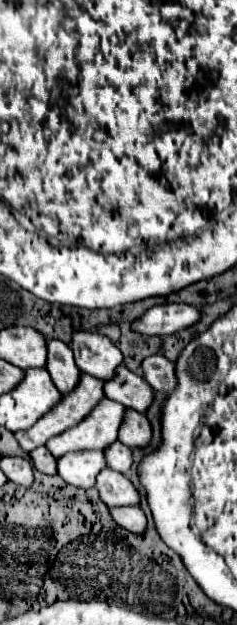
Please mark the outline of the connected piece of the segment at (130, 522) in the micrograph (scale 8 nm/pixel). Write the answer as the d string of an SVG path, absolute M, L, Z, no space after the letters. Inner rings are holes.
M121 506L121 508L109 508L113 520L123 526L125 530L131 530L131 532L143 532L145 526L147 526L147 520L145 520L145 514L141 512L141 508L133 508L133 506Z

